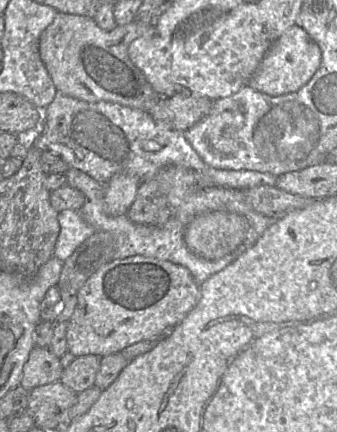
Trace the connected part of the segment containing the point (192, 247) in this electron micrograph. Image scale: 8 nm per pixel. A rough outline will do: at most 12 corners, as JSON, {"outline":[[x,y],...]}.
{"outline":[[203,213],[187,226],[188,249],[218,260],[240,246],[240,214]]}

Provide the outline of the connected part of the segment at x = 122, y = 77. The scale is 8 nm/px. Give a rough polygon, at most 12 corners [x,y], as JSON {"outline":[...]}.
{"outline":[[59,12],[39,54],[59,93],[146,111],[162,96],[131,62],[154,24],[105,31]]}

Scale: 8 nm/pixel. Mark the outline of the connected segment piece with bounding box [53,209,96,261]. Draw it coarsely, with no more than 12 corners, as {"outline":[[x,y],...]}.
{"outline":[[79,210],[60,211],[53,256],[65,261],[96,230]]}

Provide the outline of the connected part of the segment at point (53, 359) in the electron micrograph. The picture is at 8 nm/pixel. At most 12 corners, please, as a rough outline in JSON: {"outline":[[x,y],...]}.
{"outline":[[35,345],[20,385],[31,390],[57,382],[63,369],[49,348]]}

